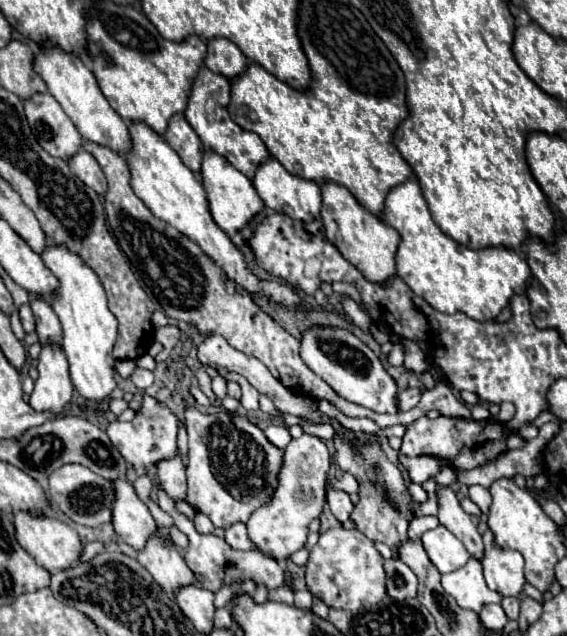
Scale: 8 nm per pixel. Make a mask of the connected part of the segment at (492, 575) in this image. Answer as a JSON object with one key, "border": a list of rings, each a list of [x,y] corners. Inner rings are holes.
{"border":[[[499,546],[487,548],[481,558],[483,576],[491,590],[501,596],[521,598],[521,590],[525,584],[523,576],[523,556],[515,550],[505,550]]]}

